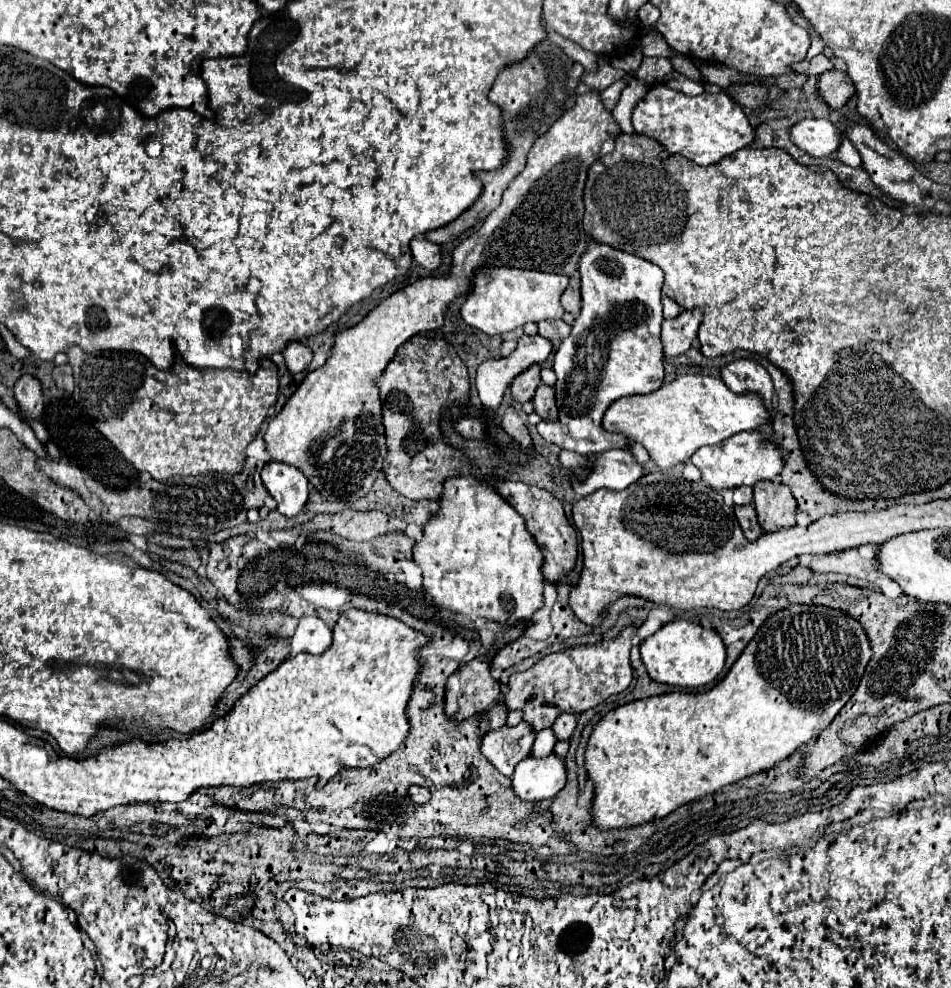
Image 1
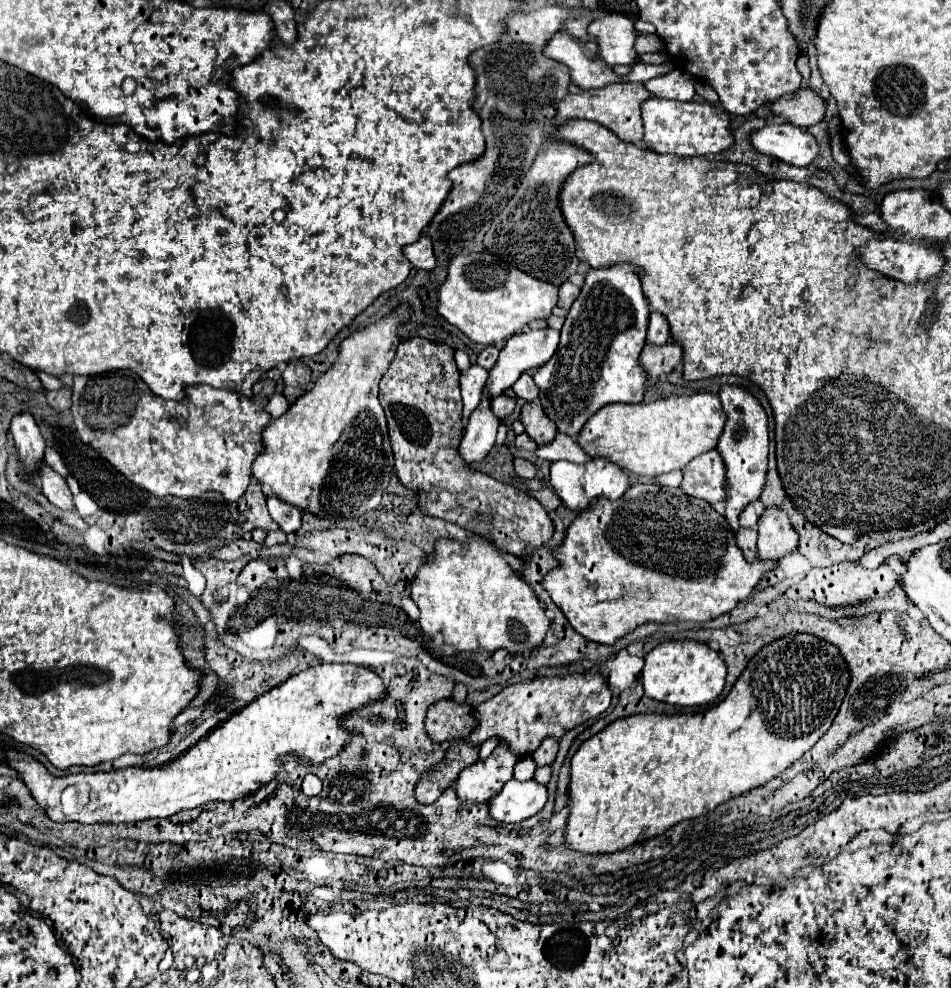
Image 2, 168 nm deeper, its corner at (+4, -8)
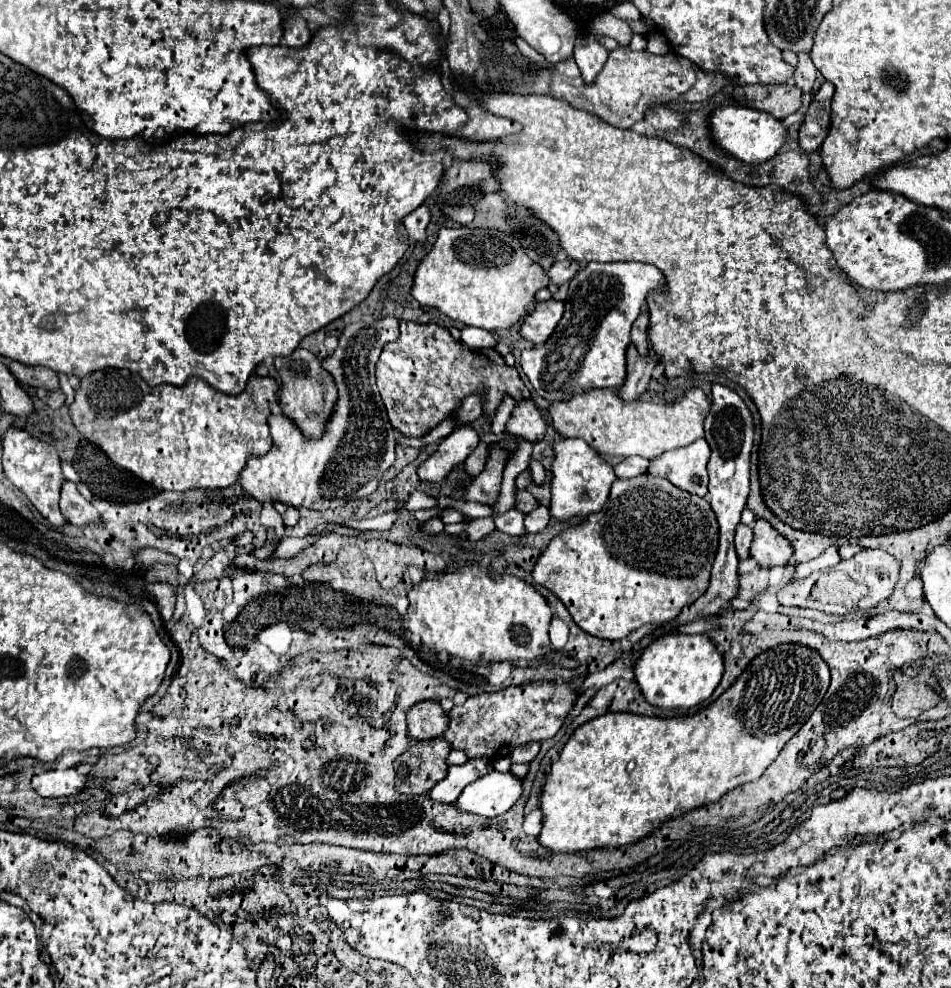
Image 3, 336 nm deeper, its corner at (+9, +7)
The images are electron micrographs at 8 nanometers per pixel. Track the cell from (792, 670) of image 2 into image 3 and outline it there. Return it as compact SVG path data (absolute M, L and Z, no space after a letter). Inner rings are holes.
M780 645L776 649L760 653L748 665L748 669L740 675L740 679L732 685L732 689L722 693L712 705L708 705L704 711L700 711L696 715L658 719L658 717L644 717L644 715L630 715L630 713L608 713L608 715L600 715L600 717L580 725L572 733L572 737L568 739L564 749L560 751L558 761L554 761L550 771L546 773L546 783L544 783L542 793L540 793L540 811L542 811L542 831L538 835L540 845L546 847L548 851L554 851L554 853L576 853L576 851L590 851L590 849L598 849L598 847L632 845L632 843L640 841L642 837L648 837L654 831L658 831L668 819L676 819L676 817L686 815L692 809L716 803L728 791L732 791L744 783L760 779L762 773L766 771L766 767L778 757L782 747L788 743L788 739L798 733L798 729L808 721L812 711L820 705L828 685L830 685L830 669L816 651L812 651L804 645Z

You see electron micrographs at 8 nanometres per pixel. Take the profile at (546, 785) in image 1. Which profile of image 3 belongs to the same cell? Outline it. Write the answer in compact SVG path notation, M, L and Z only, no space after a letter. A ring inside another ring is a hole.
M492 771L472 785L464 787L456 799L456 807L462 813L472 813L480 817L498 817L506 813L522 793L522 781L510 773Z

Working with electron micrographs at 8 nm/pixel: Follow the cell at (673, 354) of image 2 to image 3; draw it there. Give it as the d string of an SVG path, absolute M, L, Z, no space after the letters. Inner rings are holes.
M630 343L626 349L626 379L624 387L618 387L616 393L624 401L634 401L640 399L640 395L646 391L650 373L656 367L656 361L652 357L640 357L636 347Z

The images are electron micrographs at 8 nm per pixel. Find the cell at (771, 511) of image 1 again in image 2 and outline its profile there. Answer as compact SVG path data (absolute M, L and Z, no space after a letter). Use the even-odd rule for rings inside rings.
M777 506L765 508L757 522L757 532L757 550L763 560L781 560L791 554L799 542L791 520Z

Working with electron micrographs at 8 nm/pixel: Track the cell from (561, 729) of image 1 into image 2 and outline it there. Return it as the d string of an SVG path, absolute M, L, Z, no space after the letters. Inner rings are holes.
M547 736L541 742L541 748L537 748L537 752L533 752L531 756L537 762L537 766L545 766L545 764L551 764L555 760L557 750L559 750L559 740L553 740L553 736Z

